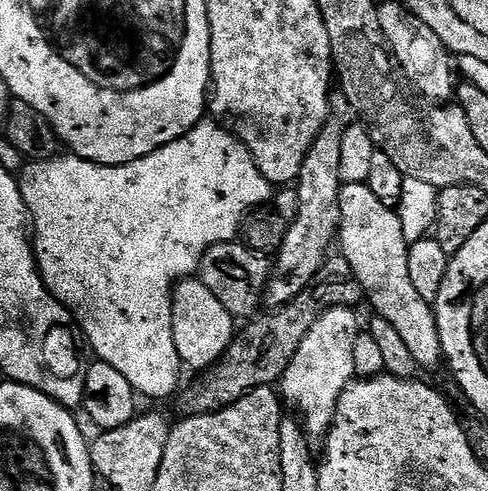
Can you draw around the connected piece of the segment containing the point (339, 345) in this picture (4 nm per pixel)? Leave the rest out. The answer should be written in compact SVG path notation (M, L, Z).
M328 308L322 312L305 334L301 346L297 346L297 354L293 354L289 366L283 371L282 380L278 381L277 388L282 399L295 403L308 437L322 437L331 427L337 402L355 376L353 336L361 328L355 314L355 308Z

